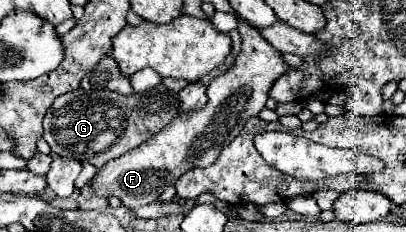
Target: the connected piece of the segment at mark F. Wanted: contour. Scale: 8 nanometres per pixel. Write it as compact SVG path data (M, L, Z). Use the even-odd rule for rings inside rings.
M240 19L238 31L242 35L242 51L234 61L234 67L212 79L208 85L208 103L194 113L176 117L164 129L160 129L148 143L124 153L118 159L108 161L90 181L90 193L96 197L118 197L128 209L136 209L156 201L162 187L174 185L174 179L192 167L206 167L216 161L216 155L226 147L244 127L250 117L256 117L268 99L272 83L288 73L290 65L282 53L270 47L270 43Z

